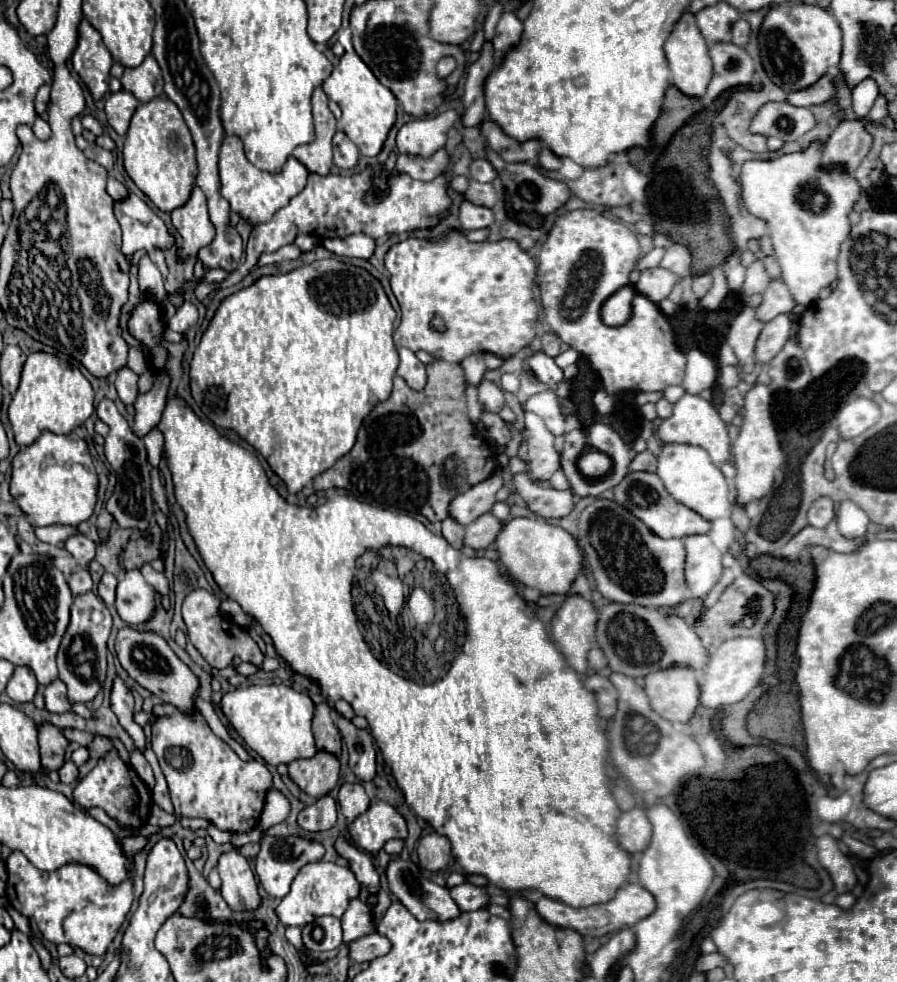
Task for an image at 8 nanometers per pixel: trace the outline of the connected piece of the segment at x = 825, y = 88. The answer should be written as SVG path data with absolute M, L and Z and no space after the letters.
M823 76L813 86L789 94L787 102L793 106L817 106L817 104L829 102L835 96L835 92L837 92L837 88L835 88L833 78Z

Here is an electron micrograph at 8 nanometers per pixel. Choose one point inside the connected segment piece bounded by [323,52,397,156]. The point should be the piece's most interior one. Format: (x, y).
(369, 109)

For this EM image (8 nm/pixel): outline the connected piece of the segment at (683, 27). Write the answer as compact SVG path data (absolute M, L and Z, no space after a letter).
M685 12L681 20L675 24L669 40L665 42L665 56L671 68L671 82L677 86L685 96L689 98L703 98L705 90L709 86L709 78L713 78L713 66L709 62L709 50L705 38L701 38L701 32L697 30L695 16Z

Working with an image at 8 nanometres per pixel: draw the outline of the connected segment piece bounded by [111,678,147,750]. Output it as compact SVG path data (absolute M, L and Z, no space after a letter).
M121 678L115 680L113 684L113 692L111 692L111 708L115 712L115 716L119 718L119 724L125 728L125 732L133 738L135 746L139 750L145 750L145 732L143 728L133 720L133 694L131 690L123 684Z

